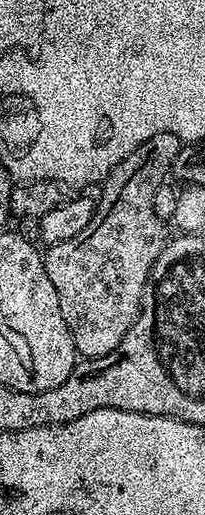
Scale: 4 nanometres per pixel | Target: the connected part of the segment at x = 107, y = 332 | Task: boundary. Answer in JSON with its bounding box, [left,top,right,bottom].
[43,133,181,360]

